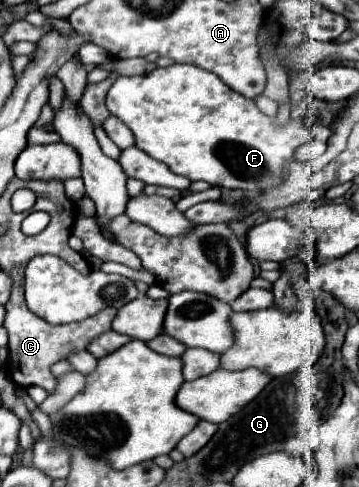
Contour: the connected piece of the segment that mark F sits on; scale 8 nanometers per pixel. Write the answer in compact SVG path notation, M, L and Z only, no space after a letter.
M192 64L157 67L144 76L118 76L108 90L106 106L132 130L136 148L154 160L164 162L172 172L182 174L192 182L204 180L220 188L244 188L260 192L280 184L284 176L284 164L294 158L294 152L300 148L300 144L310 140L308 126L304 122L288 122L286 126L278 128L274 118L262 114L256 108L254 100L236 94L216 74Z

